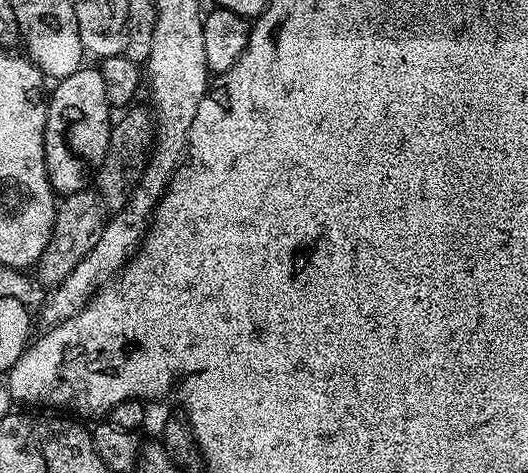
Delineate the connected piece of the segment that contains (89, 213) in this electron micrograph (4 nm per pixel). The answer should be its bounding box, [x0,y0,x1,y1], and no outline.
[35,188,107,287]

